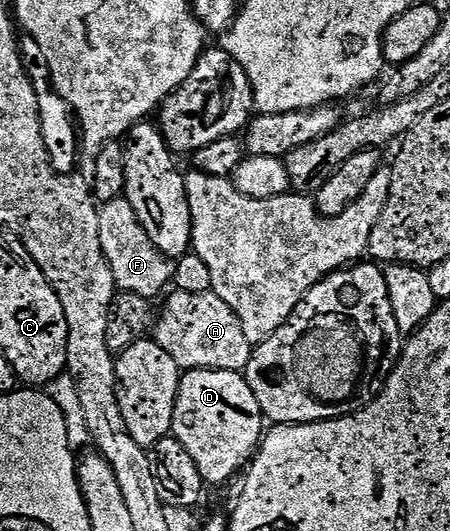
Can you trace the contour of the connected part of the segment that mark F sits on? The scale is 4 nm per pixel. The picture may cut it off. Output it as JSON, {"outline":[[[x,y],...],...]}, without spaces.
{"outline":[[[119,198],[99,207],[98,221],[100,246],[112,270],[115,289],[147,298],[155,298],[154,296],[158,295],[161,297],[171,287],[172,264],[156,250],[156,246],[152,246],[144,226],[140,226],[140,218],[136,218],[136,210],[132,210],[126,199]]]}

